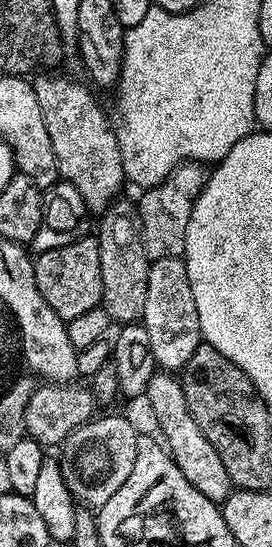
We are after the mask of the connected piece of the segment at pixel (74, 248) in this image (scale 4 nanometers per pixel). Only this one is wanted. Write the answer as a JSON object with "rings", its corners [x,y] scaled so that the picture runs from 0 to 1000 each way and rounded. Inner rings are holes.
{"rings":[[[313,430],[254,448],[151,463],[129,472],[125,483],[154,547],[199,561],[239,590],[368,558],[375,479],[360,473],[360,439],[349,431]]]}

